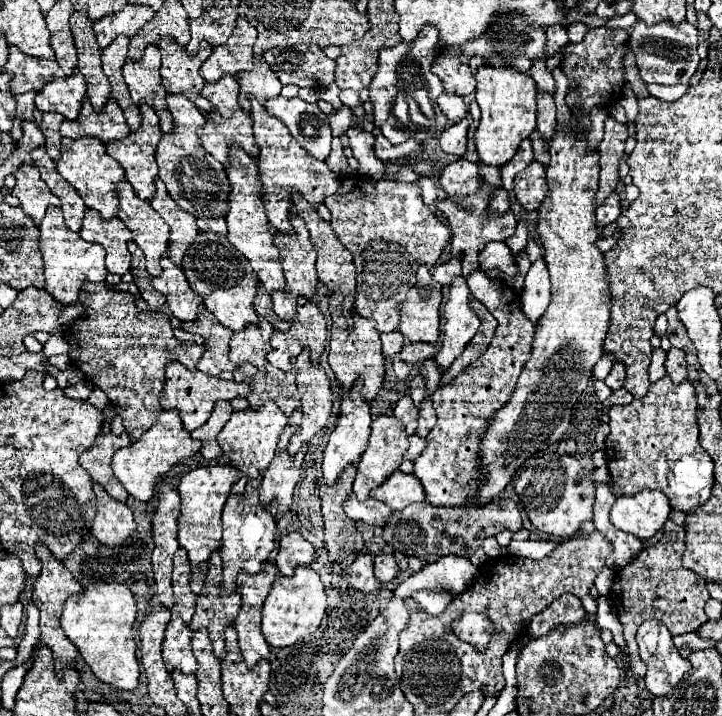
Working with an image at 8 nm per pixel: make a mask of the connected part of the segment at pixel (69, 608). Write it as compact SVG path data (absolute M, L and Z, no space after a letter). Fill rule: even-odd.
M104 583L86 587L82 593L66 599L60 625L66 637L78 647L82 659L94 671L94 675L118 689L136 689L138 687L138 661L136 661L136 601L130 589L122 583Z

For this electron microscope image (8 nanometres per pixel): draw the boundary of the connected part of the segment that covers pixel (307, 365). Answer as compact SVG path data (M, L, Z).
M308 347L296 359L296 385L302 393L302 423L290 439L290 455L296 455L302 443L308 443L328 421L332 411L332 389L326 371L308 359Z

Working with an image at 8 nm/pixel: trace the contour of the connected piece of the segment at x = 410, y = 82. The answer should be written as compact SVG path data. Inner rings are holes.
M424 27L420 31L420 35L412 41L412 43L400 43L396 47L382 47L380 51L380 59L378 59L378 71L370 83L370 101L374 105L372 109L372 115L374 115L374 125L382 131L382 135L394 143L394 145L400 145L404 143L406 139L418 139L418 141L424 141L424 139L430 139L430 137L436 137L440 135L446 127L448 127L448 117L440 111L440 107L436 105L436 97L444 91L442 89L442 83L436 75L432 75L430 67L432 67L432 61L434 61L434 47L438 43L438 29L436 27ZM404 87L424 87L428 91L428 97L434 105L434 111L436 111L436 119L434 119L434 129L418 129L418 131L408 131L408 129L400 129L396 119L392 117L392 107L396 103L396 97L398 93L404 89Z

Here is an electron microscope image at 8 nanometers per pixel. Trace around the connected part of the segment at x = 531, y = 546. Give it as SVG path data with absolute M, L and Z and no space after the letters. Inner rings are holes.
M512 541L508 545L508 553L516 557L530 557L530 559L542 559L550 555L558 547L556 541Z

